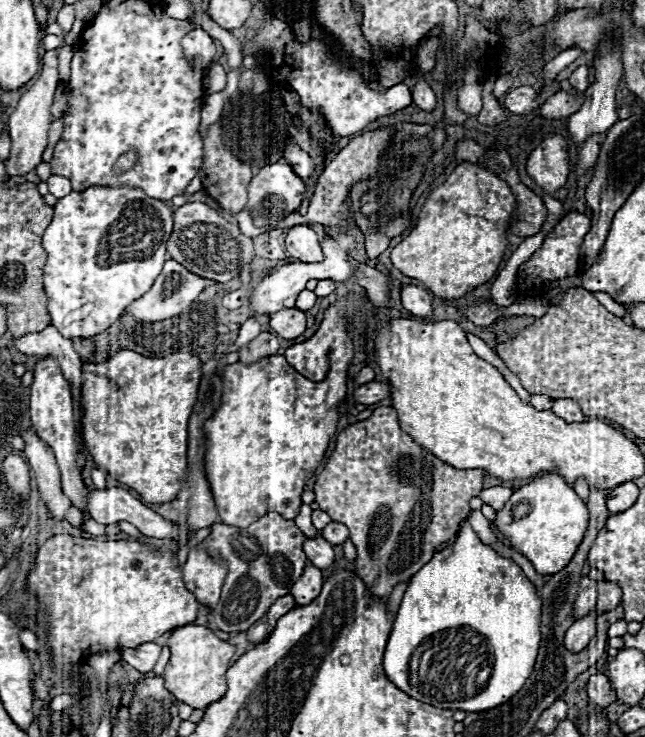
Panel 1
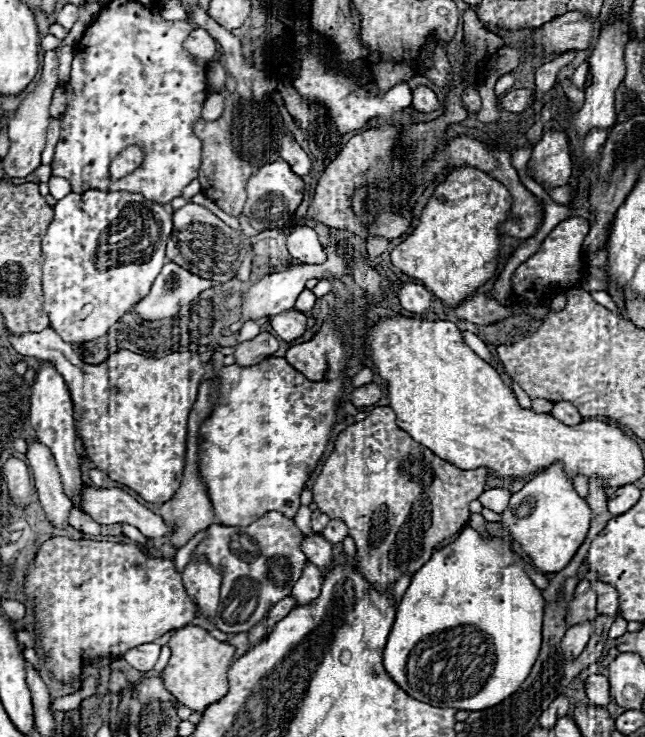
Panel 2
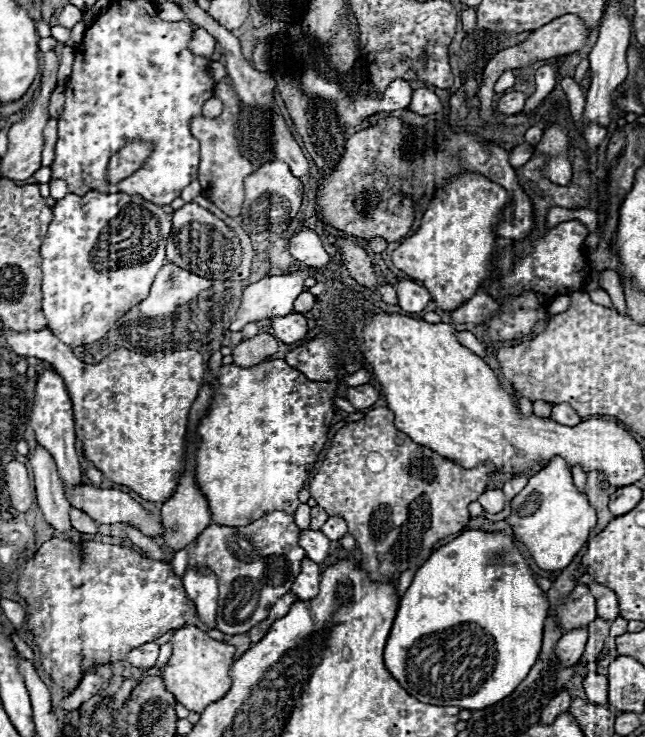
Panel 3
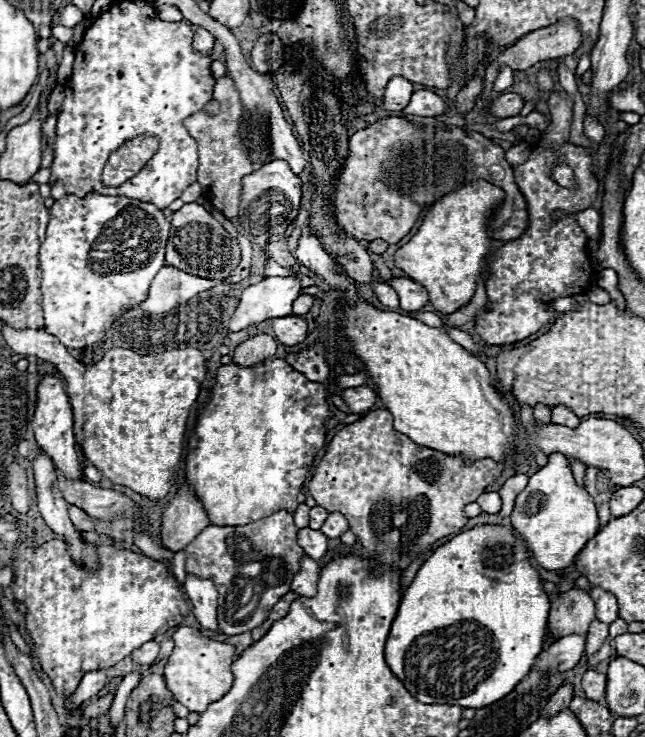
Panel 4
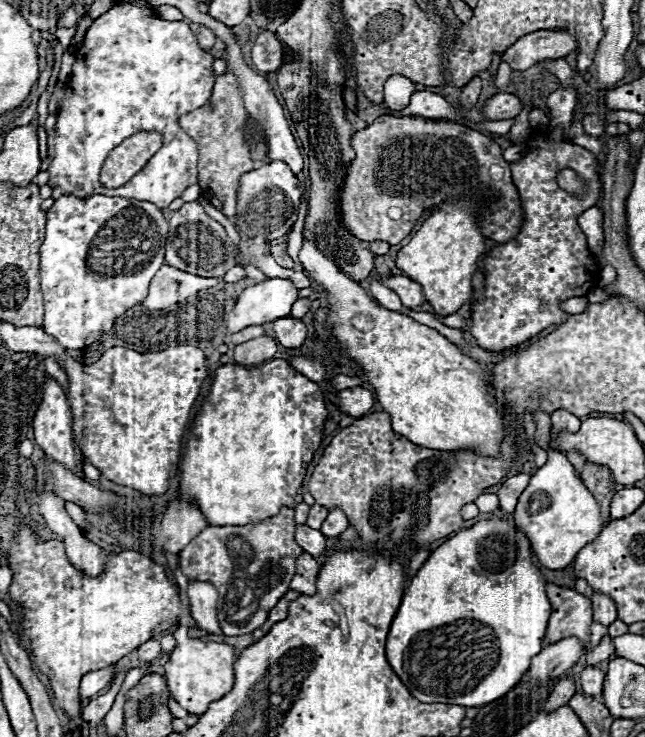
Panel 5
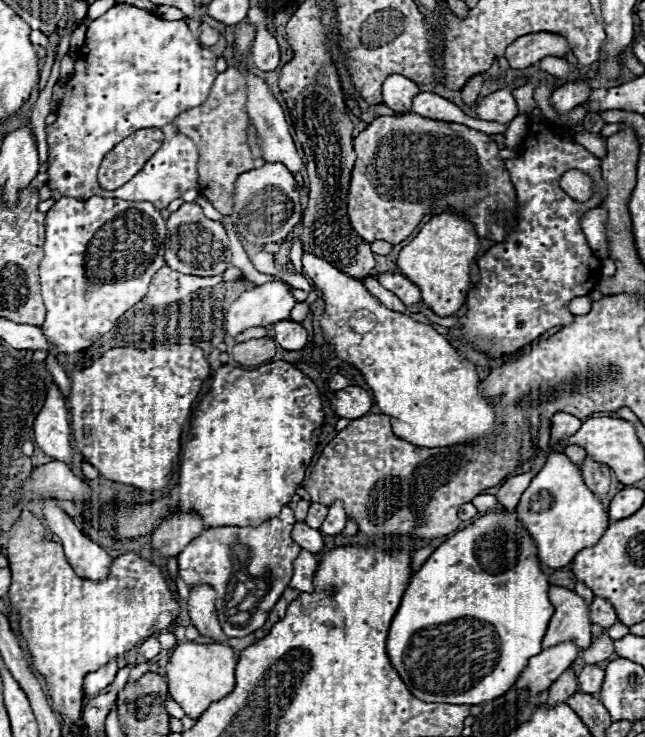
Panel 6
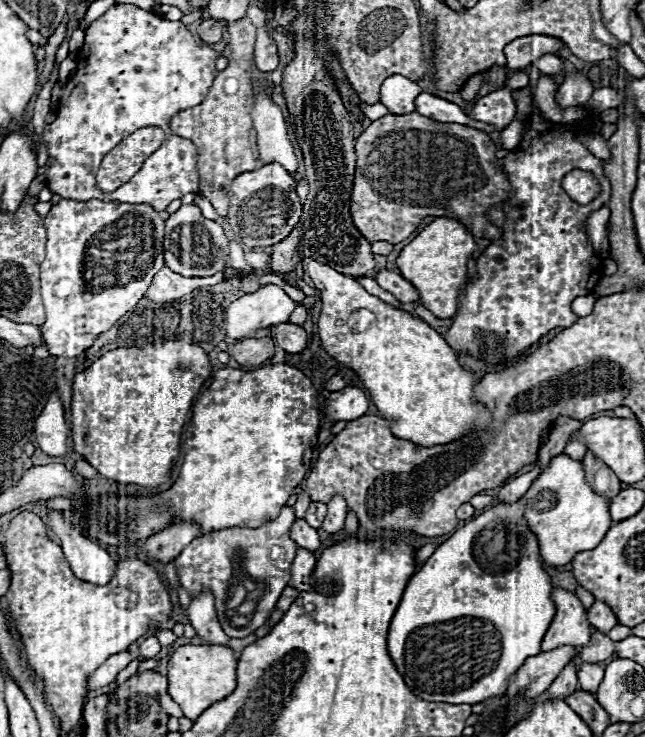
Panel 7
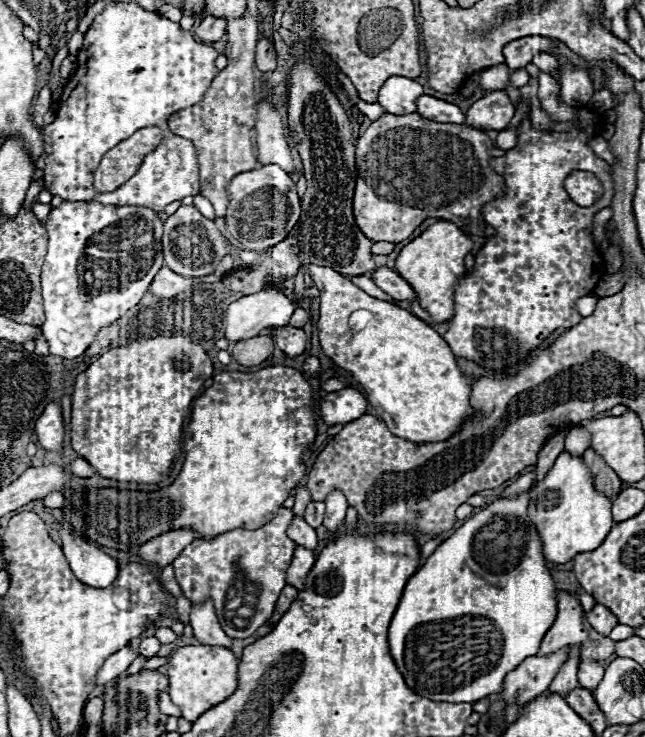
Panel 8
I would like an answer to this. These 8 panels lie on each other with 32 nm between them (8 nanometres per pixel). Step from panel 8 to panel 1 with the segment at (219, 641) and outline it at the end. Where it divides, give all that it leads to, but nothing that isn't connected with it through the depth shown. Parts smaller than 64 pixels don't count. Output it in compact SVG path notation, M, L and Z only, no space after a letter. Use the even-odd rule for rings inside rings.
M198 544L190 550L188 562L182 566L182 574L186 588L196 596L196 600L204 608L214 610L226 578L226 564L222 560L214 562Z

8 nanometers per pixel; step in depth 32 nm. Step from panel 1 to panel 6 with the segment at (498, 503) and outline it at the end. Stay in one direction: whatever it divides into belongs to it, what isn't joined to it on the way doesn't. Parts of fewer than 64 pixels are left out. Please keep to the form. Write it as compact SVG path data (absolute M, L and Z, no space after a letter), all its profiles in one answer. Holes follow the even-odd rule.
M478 494L472 500L472 504L478 508L478 512L488 512L498 506L498 500L496 500L496 496L490 496L490 494Z

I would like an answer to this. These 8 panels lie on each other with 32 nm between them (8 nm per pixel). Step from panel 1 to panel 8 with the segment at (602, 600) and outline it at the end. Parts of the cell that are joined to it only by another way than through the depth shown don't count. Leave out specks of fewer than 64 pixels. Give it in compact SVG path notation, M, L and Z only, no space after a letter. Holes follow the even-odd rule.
M596 604L588 614L586 614L586 620L588 624L602 636L608 636L612 632L614 626L618 626L618 620L616 616L602 604Z

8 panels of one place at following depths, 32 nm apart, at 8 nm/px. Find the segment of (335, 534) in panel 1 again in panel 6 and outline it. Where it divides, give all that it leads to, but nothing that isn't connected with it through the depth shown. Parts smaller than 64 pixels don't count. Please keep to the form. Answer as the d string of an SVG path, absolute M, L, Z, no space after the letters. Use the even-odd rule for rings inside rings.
M332 502L332 506L328 508L328 516L326 516L326 520L324 520L320 530L324 534L330 534L330 536L340 534L344 530L344 526L346 526L346 518L348 516L344 512L344 504L342 502Z

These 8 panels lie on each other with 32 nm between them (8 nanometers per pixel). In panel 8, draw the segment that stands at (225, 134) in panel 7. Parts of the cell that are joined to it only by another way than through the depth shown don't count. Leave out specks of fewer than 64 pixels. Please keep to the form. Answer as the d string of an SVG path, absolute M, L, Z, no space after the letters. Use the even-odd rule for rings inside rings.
M244 12L242 18L228 20L226 36L230 44L230 64L220 70L220 74L212 80L208 92L196 106L178 110L168 118L170 130L182 138L188 138L196 146L200 162L200 196L212 202L218 218L226 214L228 182L236 174L256 168L250 130L256 122L254 50L258 44L258 22L250 16L250 12Z

